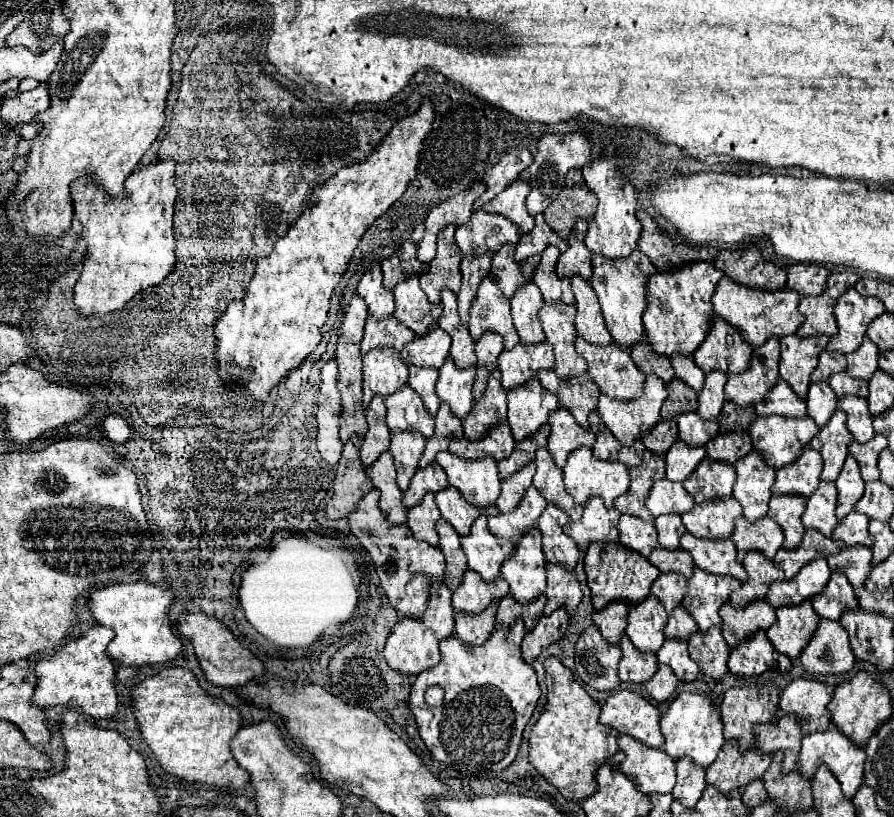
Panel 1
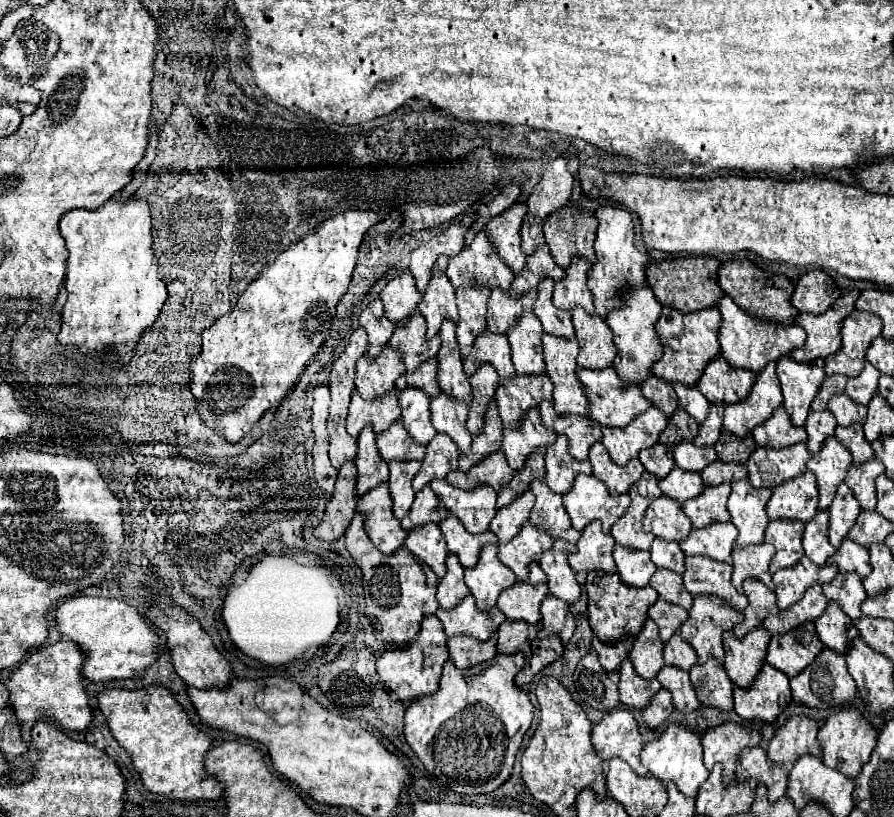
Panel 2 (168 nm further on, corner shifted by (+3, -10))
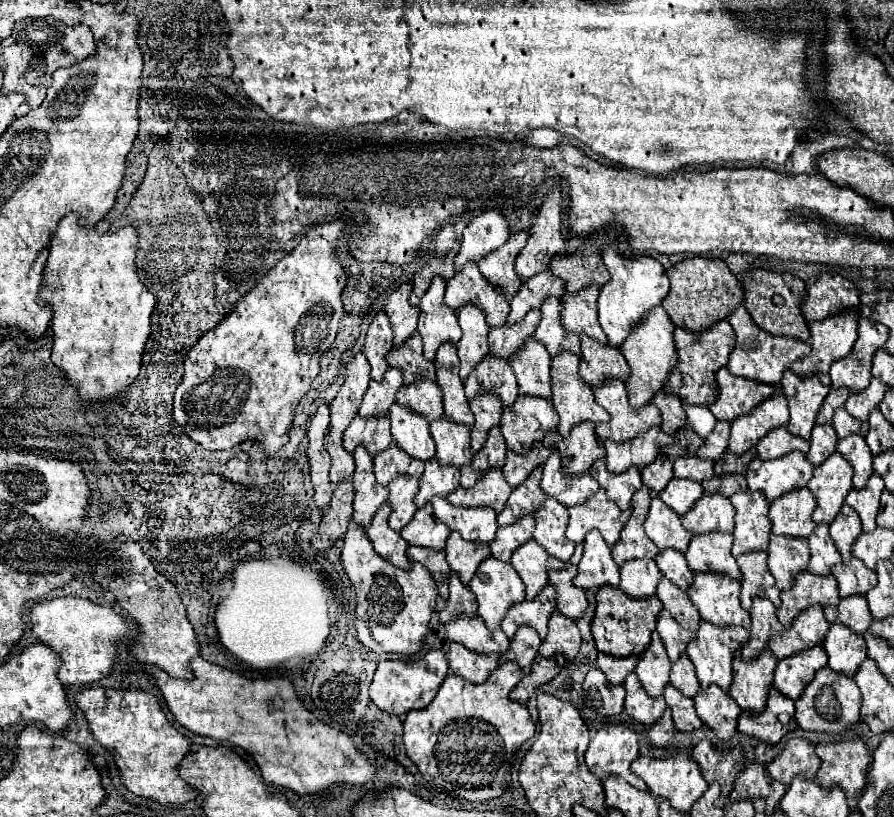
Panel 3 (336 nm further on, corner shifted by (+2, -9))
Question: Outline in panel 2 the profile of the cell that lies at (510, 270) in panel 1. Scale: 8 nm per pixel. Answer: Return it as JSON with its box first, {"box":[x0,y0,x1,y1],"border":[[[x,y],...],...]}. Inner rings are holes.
{"box":[488,288,536,334],"border":[[[492,288],[488,300],[488,328],[506,334],[510,324],[514,324],[514,320],[522,316],[522,312],[528,312],[532,308],[534,300],[536,300],[536,288],[516,298],[512,298],[508,290]]]}

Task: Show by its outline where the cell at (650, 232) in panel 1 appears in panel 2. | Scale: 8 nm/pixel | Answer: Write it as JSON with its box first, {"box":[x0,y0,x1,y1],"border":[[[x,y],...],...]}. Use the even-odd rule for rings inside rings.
{"box":[646,256,724,312],"border":[[[714,256],[675,257],[652,262],[646,268],[646,280],[664,306],[678,308],[682,312],[696,312],[708,306],[716,306],[724,296],[724,292],[718,288],[718,268],[720,262]]]}

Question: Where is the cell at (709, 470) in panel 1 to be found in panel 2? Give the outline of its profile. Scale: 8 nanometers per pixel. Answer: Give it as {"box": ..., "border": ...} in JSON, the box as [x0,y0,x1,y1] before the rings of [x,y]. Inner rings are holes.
{"box":[682,484,730,528],"border":[[[730,484],[706,486],[700,496],[686,500],[682,504],[684,514],[692,520],[694,528],[710,526],[714,522],[728,522],[730,514],[726,510],[726,500],[730,496]]]}

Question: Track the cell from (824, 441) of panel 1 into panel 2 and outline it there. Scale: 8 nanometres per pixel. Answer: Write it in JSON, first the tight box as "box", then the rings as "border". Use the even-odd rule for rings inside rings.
{"box":[808,436,850,508],"border":[[[830,436],[822,444],[822,448],[816,454],[812,454],[812,458],[808,460],[808,470],[816,474],[816,484],[820,492],[818,508],[828,508],[832,504],[836,488],[844,480],[850,464],[850,452],[842,444],[838,444],[834,436]]]}

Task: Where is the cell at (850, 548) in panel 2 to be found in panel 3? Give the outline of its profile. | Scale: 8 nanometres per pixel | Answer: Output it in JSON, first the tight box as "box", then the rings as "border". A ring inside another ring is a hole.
{"box":[833,559,877,597],"border":[[[851,559],[847,565],[839,565],[833,571],[837,583],[839,583],[839,597],[851,597],[851,595],[865,595],[869,589],[875,587],[877,575],[865,567],[865,563],[859,563],[859,559]]]}

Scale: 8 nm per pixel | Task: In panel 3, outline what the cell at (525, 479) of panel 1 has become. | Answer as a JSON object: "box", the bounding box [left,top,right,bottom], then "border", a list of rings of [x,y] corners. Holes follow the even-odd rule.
{"box":[491,515,535,563],"border":[[[527,515],[527,517],[519,519],[513,525],[499,527],[497,529],[497,537],[491,543],[491,557],[499,559],[503,563],[509,563],[513,551],[531,539],[533,529],[535,529],[533,515]]]}

